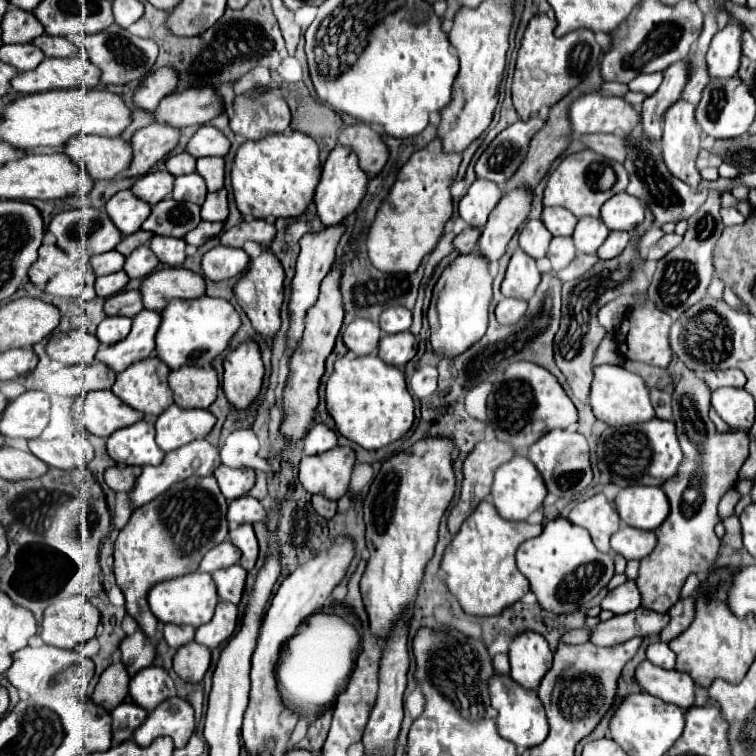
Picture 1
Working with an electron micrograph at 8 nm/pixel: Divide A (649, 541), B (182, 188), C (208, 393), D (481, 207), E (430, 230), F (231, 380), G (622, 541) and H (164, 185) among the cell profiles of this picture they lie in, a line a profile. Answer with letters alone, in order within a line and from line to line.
A G
B
C
D
E
F
H

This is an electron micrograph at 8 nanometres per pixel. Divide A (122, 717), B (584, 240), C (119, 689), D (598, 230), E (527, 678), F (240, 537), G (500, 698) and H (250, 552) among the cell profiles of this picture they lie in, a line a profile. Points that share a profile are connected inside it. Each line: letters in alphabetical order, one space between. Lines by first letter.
A
B D
C
E
F H
G

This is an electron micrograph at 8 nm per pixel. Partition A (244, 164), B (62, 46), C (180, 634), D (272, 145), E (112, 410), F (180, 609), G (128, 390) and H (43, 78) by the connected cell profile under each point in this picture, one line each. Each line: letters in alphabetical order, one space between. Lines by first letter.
A D
B
C
E
F
G
H

